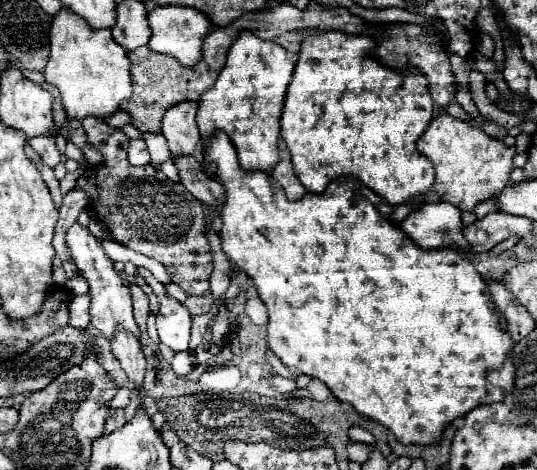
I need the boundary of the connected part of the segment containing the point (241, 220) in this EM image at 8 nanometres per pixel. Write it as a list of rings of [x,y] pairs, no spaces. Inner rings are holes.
[[[216,130],[210,136],[210,142],[204,146],[202,156],[204,156],[206,164],[216,164],[216,180],[224,186],[224,194],[226,194],[226,202],[220,204],[218,208],[214,208],[216,216],[222,220],[222,228],[220,228],[222,250],[226,254],[228,262],[232,262],[236,268],[246,272],[248,278],[254,282],[262,302],[268,308],[268,326],[266,326],[268,346],[288,368],[294,368],[306,376],[316,376],[332,390],[332,394],[340,402],[350,402],[356,408],[356,412],[360,412],[368,418],[374,418],[380,424],[384,424],[386,428],[390,428],[402,444],[438,442],[444,426],[448,422],[452,422],[456,416],[464,416],[480,404],[500,402],[502,396],[512,390],[516,370],[514,370],[514,364],[510,358],[510,350],[514,346],[514,340],[502,328],[502,316],[496,312],[486,280],[456,250],[452,250],[452,248],[422,250],[398,226],[384,220],[370,200],[360,196],[362,182],[358,178],[340,176],[340,178],[332,180],[322,194],[308,192],[300,200],[290,202],[278,182],[276,182],[276,190],[274,190],[274,180],[268,172],[260,172],[260,170],[258,172],[244,172],[238,166],[234,144],[230,142],[230,138],[222,130]]]

